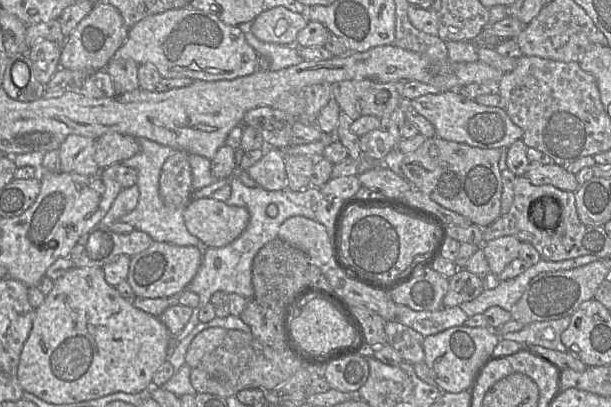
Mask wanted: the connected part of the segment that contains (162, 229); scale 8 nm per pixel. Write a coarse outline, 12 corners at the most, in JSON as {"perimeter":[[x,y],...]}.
{"perimeter":[[137,138],[122,164],[138,172],[138,204],[120,217],[156,242],[207,247],[187,230],[184,208],[159,194],[162,166],[177,150]]}

